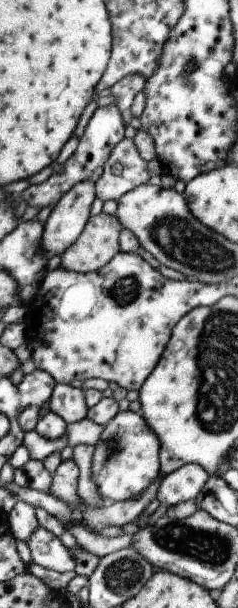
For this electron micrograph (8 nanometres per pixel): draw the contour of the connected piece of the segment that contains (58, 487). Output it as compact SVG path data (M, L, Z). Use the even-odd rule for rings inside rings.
M71 458L61 461L53 473L50 494L73 508L81 505L78 495L79 467Z

